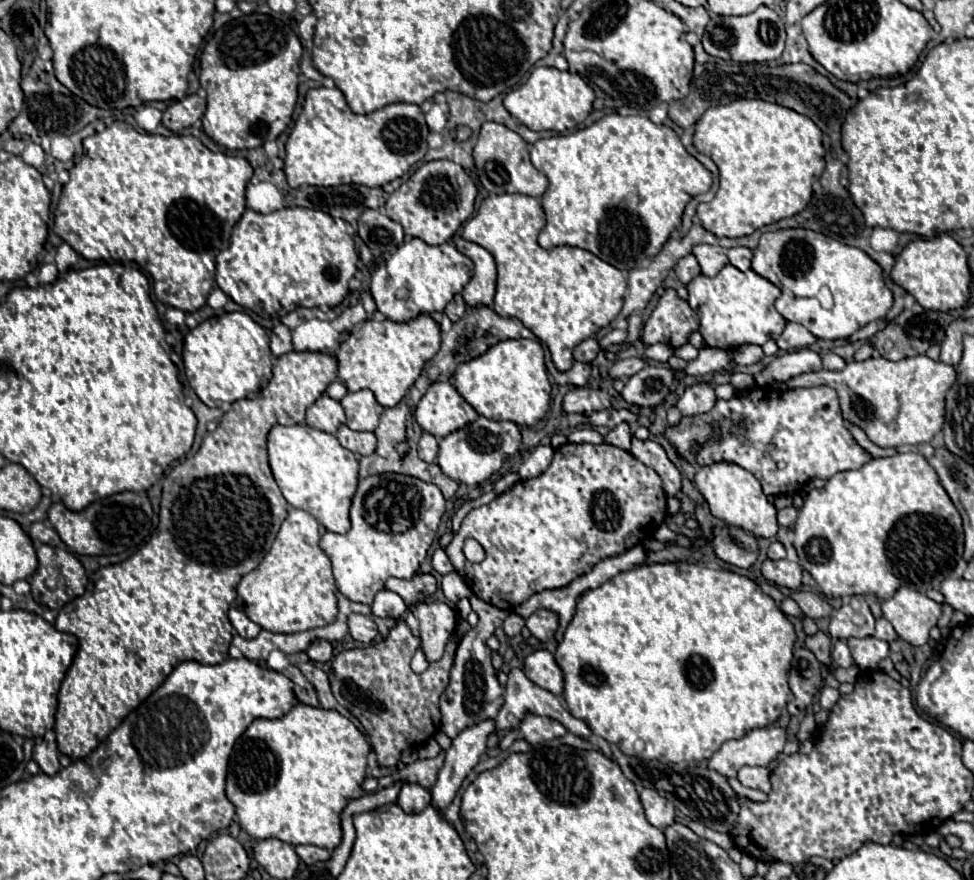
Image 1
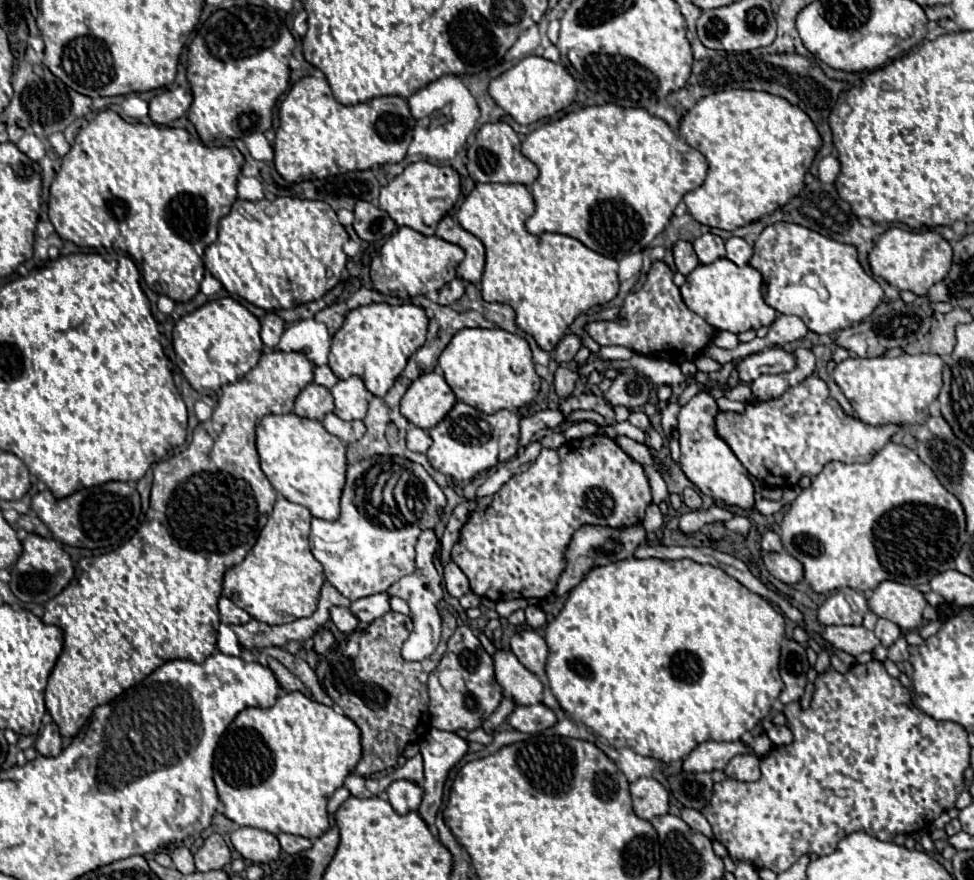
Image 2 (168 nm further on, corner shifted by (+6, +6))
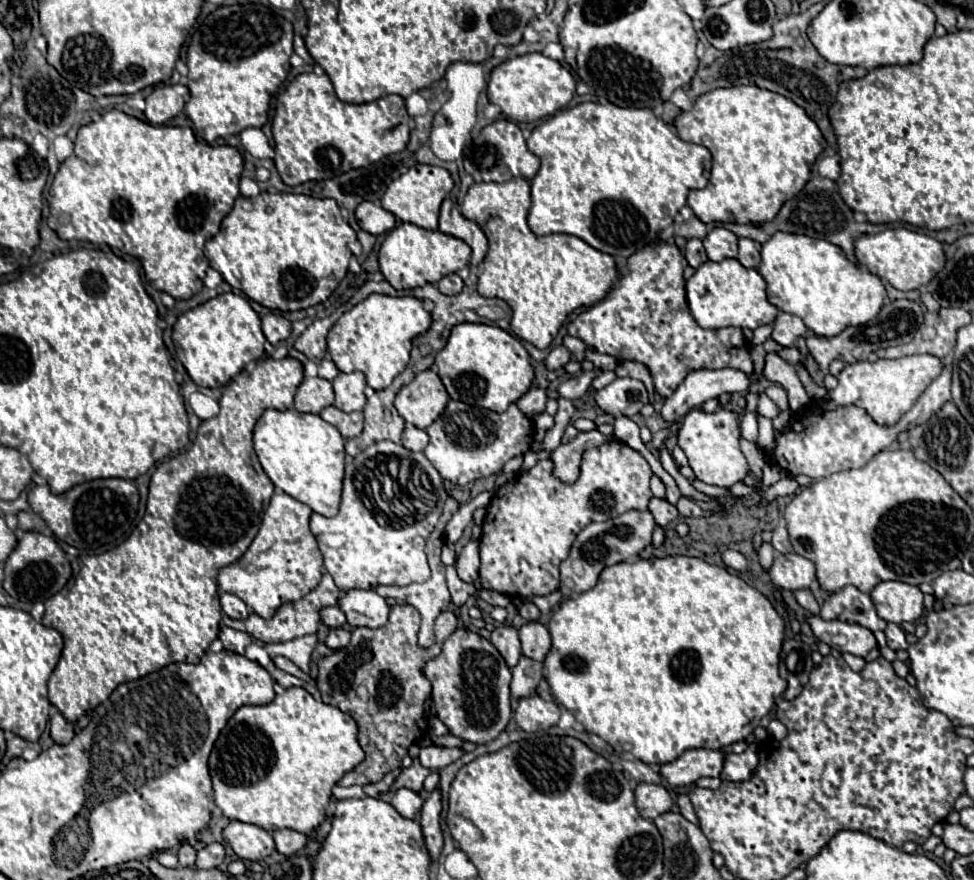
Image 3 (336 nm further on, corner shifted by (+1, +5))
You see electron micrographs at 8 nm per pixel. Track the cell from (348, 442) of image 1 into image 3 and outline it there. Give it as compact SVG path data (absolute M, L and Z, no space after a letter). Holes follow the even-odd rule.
M329 406L325 410L321 410L319 414L325 422L333 424L343 438L355 438L363 432L363 412L351 412L351 414L345 414L341 410L337 410L335 406Z

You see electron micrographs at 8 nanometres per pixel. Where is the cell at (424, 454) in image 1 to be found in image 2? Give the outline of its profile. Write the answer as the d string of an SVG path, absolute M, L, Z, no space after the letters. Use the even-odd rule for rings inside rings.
M410 427L408 429L408 433L406 433L406 447L410 451L426 453L430 445L432 445L432 439L430 439L430 435L424 429L420 429L420 427Z

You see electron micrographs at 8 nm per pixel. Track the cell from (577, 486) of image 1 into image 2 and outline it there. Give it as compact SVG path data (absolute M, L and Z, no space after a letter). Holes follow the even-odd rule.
M592 435L586 439L578 439L578 441L568 441L566 445L562 445L560 449L542 449L542 453L538 455L538 459L528 467L528 471L514 475L498 493L490 495L490 497L482 497L478 501L478 507L474 509L474 513L468 517L468 523L464 525L462 533L460 533L460 541L454 545L452 549L452 561L464 571L464 575L470 581L470 589L486 599L492 601L502 601L502 599L544 599L546 595L550 595L564 571L564 551L570 543L572 533L580 527L580 525L606 525L606 527L626 527L626 525L636 525L642 523L644 519L644 511L650 505L652 495L650 495L650 485L648 485L648 477L644 473L644 467L640 463L636 463L634 459L630 459L618 445L614 439L606 437L606 435Z

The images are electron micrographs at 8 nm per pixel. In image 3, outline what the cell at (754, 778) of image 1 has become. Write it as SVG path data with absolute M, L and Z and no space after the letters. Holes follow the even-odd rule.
M749 744L749 748L745 752L741 752L741 754L727 754L725 756L725 766L723 766L721 780L747 782L747 780L751 780L757 764L759 764L757 746Z

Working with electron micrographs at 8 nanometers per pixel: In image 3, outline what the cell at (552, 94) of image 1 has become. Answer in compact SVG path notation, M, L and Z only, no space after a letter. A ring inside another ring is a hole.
M539 52L505 60L491 72L487 86L489 102L499 106L501 112L515 122L537 122L545 116L553 116L565 108L575 96L575 78L557 60L551 60Z

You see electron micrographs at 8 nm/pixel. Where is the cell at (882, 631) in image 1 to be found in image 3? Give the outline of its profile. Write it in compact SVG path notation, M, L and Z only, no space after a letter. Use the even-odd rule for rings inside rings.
M887 624L887 628L885 628L885 636L887 636L887 644L889 644L889 648L891 648L891 650L907 648L905 632L903 632L897 624Z

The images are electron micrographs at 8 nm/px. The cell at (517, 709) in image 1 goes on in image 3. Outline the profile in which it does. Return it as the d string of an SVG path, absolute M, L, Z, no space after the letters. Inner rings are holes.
M499 626L491 632L491 644L499 650L499 654L505 658L507 666L513 668L517 666L521 658L521 644L517 630L513 626Z

